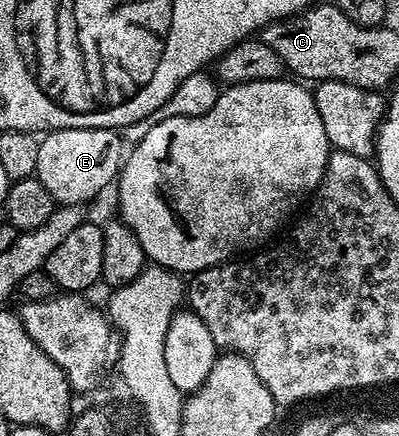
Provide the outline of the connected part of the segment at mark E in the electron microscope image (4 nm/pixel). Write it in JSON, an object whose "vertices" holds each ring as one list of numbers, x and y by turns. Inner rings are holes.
{"vertices":[[59,129,40,136,35,178,51,193,54,204,81,207,116,180,123,162,121,139,114,129]]}

